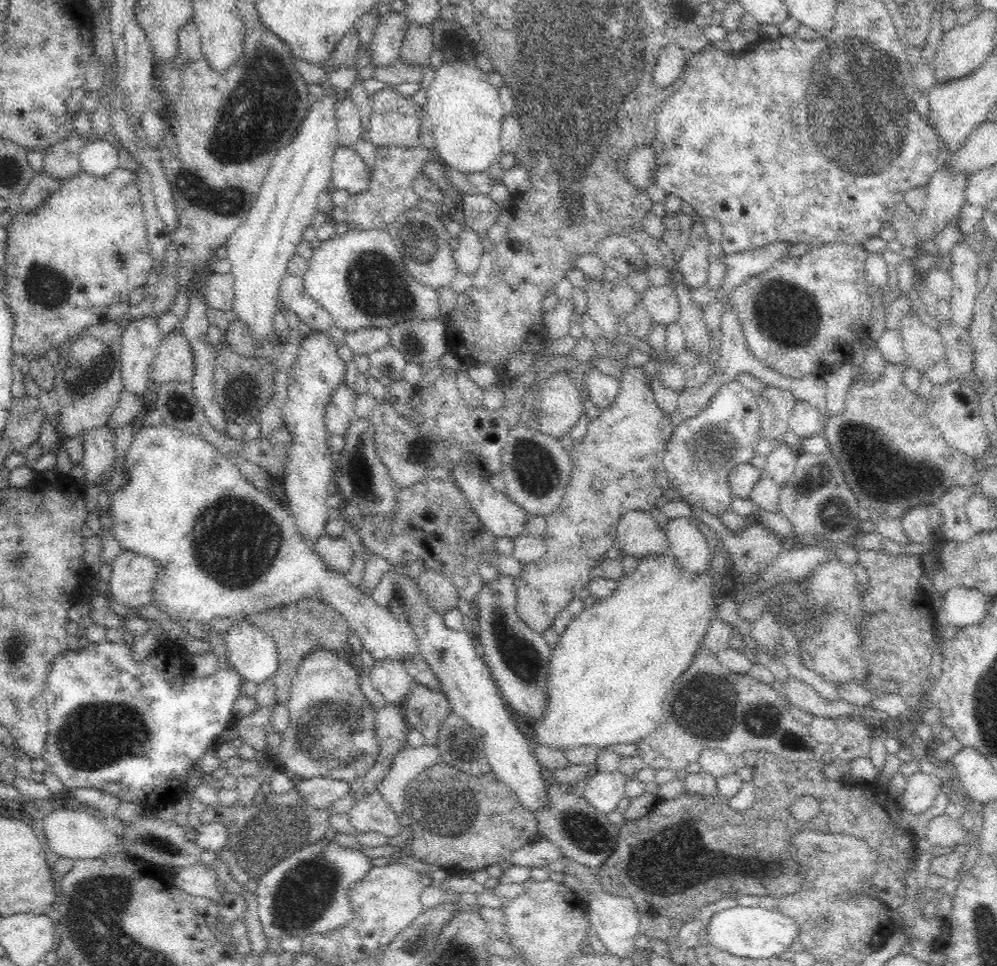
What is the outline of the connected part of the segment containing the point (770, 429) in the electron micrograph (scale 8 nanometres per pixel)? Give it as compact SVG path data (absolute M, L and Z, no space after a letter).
M768 387L757 400L762 414L761 429L764 438L782 439L797 402L792 391Z

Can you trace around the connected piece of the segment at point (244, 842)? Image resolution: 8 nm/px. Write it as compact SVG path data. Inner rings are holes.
M296 789L288 795L273 793L260 804L254 804L249 808L239 806L225 808L217 805L217 810L208 808L199 816L200 825L222 824L228 831L229 842L232 850L236 852L238 866L244 868L251 878L259 878L266 874L276 863L282 862L290 856L290 852L300 850L312 843L324 839L324 833L329 830L328 818L331 812L317 812L302 804Z

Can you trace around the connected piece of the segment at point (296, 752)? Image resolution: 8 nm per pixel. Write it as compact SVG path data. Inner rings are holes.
M318 644L304 656L290 689L287 702L289 722L281 732L282 769L295 782L332 778L354 782L376 766L380 742L376 739L374 708L361 689L358 662L348 651L328 650Z

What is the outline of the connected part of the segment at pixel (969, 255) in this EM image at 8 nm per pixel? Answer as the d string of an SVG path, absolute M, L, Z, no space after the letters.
M962 240L952 249L952 271L949 274L954 279L952 290L951 321L954 325L970 330L974 320L976 300L980 293L977 284L977 272L981 261L978 248L969 246Z

